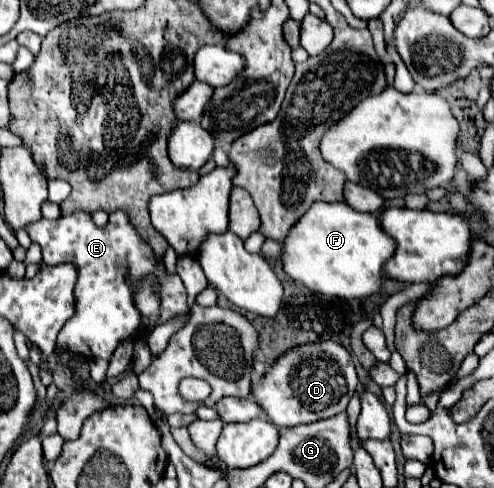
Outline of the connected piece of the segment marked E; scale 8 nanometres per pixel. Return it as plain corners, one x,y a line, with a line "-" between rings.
74,212
70,216
60,216
58,220
40,220
28,226
28,234
34,242
38,242
42,246
42,256
44,262
54,266
54,264
62,264
62,262
72,262
78,266
80,276
78,276
78,284
76,284
76,314
64,324
64,328
58,334
58,342
56,342
56,358
60,362
60,354
64,350
70,352
78,352
84,358
104,358
110,360
116,346
124,340
124,338
134,338
138,328
140,328
140,312
134,306
132,300
132,286
136,282
140,282
146,274
156,274
160,280
160,324
170,320
176,314
184,314
188,312
188,304
186,304
186,288
180,280
180,276
168,276
164,270
164,264
156,260
156,254
150,250
148,244
144,244
144,240
140,240
140,236
136,234
134,226
130,224
128,216
124,212
112,212
108,226
106,228
98,228
88,212

